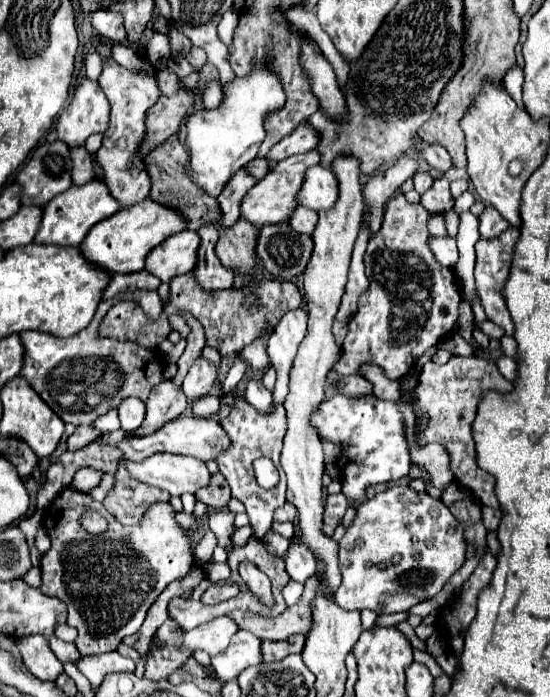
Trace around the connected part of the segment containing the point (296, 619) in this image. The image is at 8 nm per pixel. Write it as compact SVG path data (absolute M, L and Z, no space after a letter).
M317 577L307 579L305 591L301 599L287 607L279 617L267 619L267 617L255 617L243 611L229 613L229 617L237 623L239 629L247 629L255 633L259 639L269 639L269 641L285 641L289 635L295 633L309 633L311 629L311 599L315 599L319 581Z

